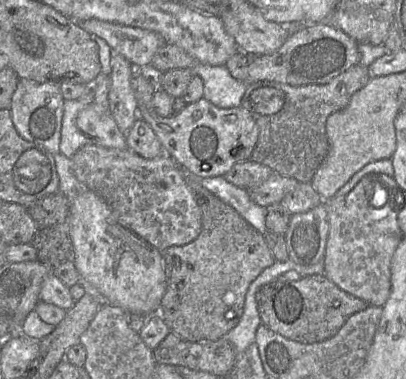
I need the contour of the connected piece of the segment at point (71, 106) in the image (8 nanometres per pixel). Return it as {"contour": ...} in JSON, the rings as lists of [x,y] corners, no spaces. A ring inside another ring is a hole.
{"contour":[[[92,87],[80,98],[65,100],[61,125],[60,152],[71,159],[75,152],[89,141],[76,124],[79,112],[93,104]]]}

